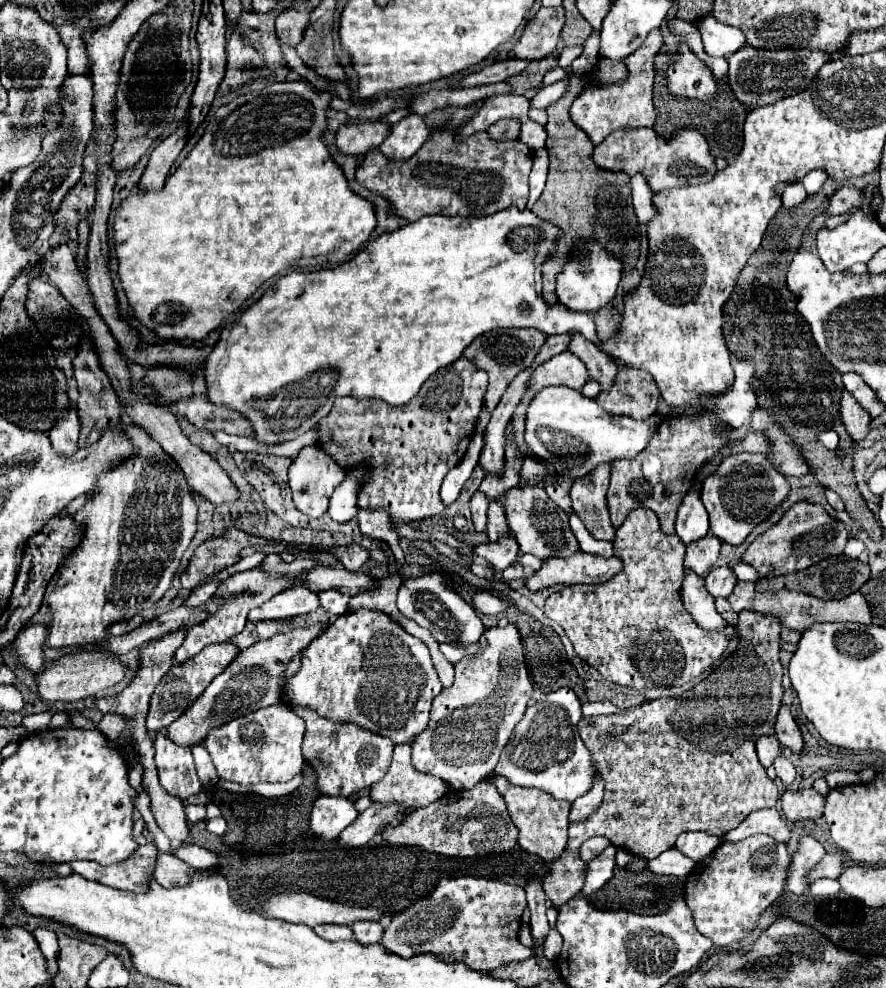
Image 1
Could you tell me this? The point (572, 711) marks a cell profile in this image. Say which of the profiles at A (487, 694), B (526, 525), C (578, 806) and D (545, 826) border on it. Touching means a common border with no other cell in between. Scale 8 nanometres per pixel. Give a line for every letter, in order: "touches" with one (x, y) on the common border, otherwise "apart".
A: touches (509, 739)
B: apart
C: touches (587, 791)
D: touches (531, 787)

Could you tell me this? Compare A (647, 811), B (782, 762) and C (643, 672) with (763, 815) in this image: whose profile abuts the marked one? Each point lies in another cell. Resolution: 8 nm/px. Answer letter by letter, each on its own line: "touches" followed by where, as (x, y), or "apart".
A: touches (747, 816)
B: apart
C: apart

